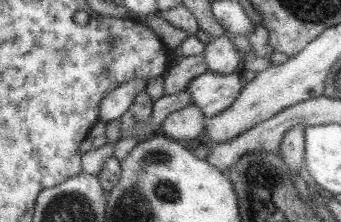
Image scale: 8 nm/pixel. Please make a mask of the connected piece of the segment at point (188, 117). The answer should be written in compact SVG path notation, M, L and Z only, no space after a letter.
M188 105L168 114L161 123L166 137L174 140L193 139L199 141L206 119L196 105Z

